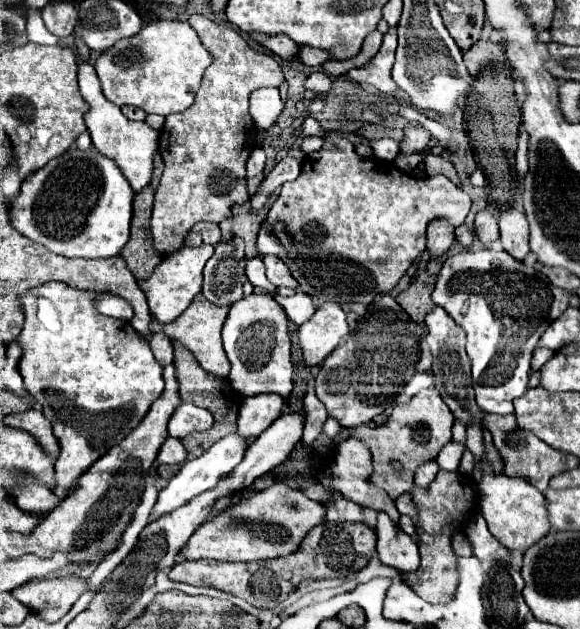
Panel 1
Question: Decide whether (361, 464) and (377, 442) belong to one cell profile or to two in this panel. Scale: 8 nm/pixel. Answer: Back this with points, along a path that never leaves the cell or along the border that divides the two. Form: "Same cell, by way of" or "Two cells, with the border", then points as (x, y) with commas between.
Two cells, with the border (350, 438), (360, 439), (367, 445), (372, 455), (373, 464), (373, 474), (370, 480), (377, 487), (384, 489), (384, 492), (395, 502)

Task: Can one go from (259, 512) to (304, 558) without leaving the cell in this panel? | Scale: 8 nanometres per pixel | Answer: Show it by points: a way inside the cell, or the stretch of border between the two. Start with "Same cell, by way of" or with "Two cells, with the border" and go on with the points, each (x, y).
Two cells, with the border (196, 560), (214, 559), (220, 562), (253, 562), (284, 557), (298, 551), (303, 539), (317, 525), (324, 523)

